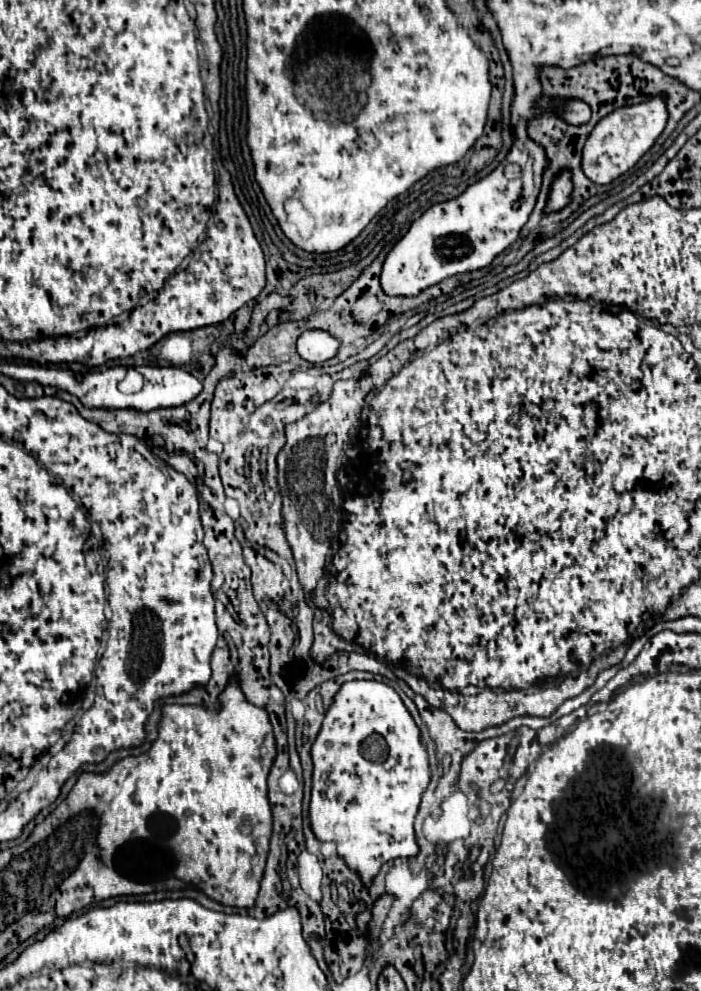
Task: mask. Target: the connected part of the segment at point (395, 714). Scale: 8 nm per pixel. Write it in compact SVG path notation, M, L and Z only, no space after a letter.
M353 680L341 684L325 714L321 732L311 746L311 758L309 818L313 834L319 842L331 840L337 844L337 854L345 860L349 870L359 874L363 886L371 886L385 862L419 854L413 820L417 816L421 796L431 782L429 756L421 740L421 730L391 686L377 680Z

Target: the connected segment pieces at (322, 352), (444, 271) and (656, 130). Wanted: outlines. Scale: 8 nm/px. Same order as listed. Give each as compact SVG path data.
M305 330L297 338L299 356L311 364L319 364L337 356L339 346L341 340L335 338L329 330Z
M541 150L541 154L507 154L505 158L505 162L519 164L529 156L535 158L535 190L531 196L525 196L521 178L509 180L503 174L505 164L501 164L487 178L469 186L461 196L435 204L421 218L417 218L409 232L385 258L381 272L381 286L385 294L417 296L421 290L435 286L445 278L489 266L497 254L507 250L517 240L521 228L535 208L541 178L549 166L549 160L545 150Z
M657 96L645 103L629 108L617 108L609 116L605 116L591 136L585 142L583 148L583 172L589 180L595 184L609 184L611 180L619 178L623 172L627 172L657 140L663 132L669 112L664 97Z

